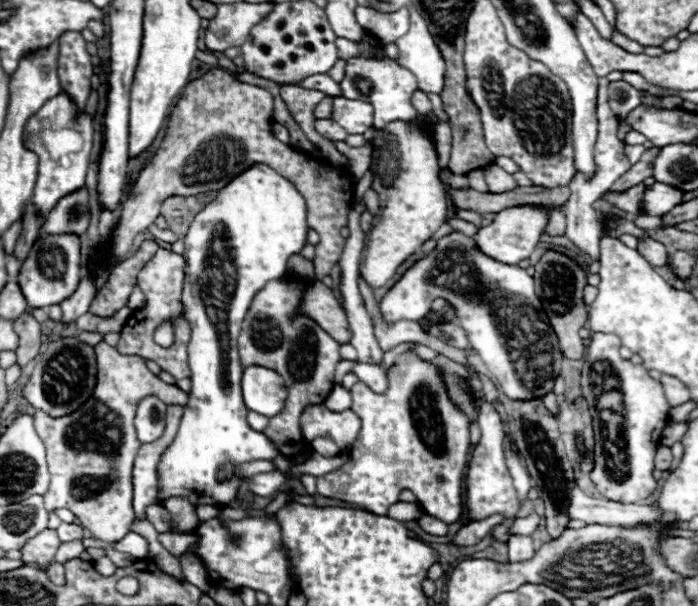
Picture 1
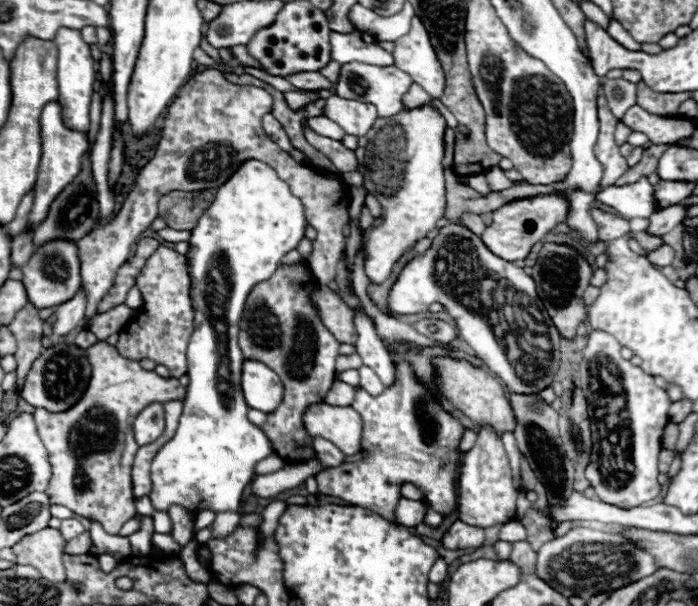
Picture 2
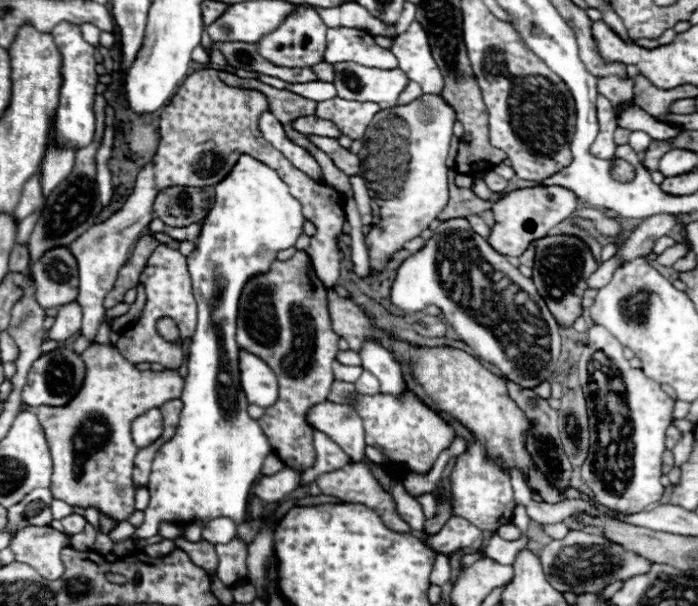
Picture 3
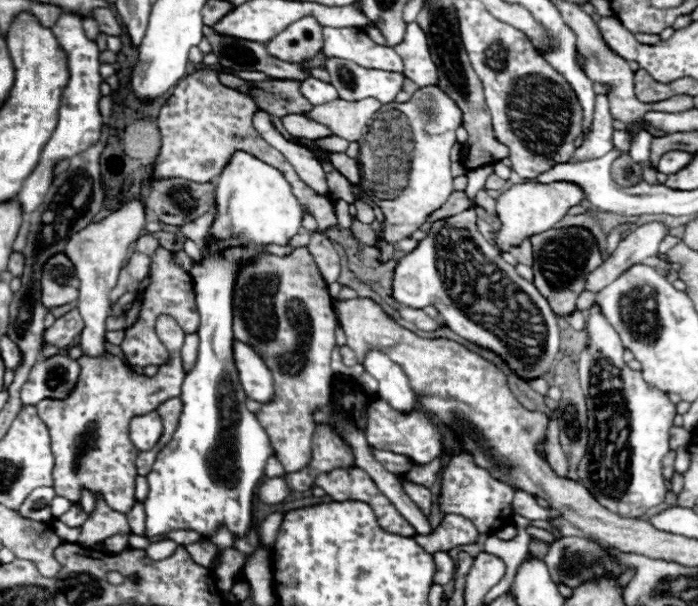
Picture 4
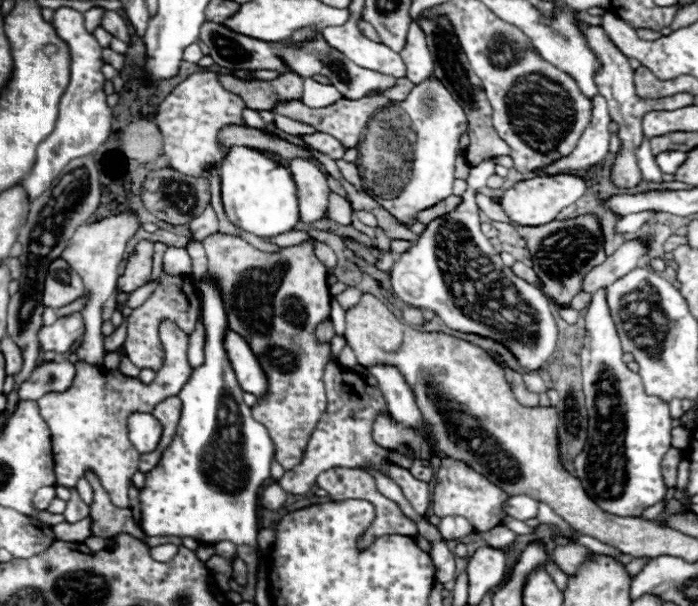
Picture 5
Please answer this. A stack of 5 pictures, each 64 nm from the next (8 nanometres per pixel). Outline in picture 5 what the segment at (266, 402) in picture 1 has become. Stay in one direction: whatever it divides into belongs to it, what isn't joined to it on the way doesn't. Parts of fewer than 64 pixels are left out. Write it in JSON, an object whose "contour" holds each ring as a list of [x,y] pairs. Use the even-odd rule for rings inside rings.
{"contour":[[[230,330],[226,334],[226,352],[232,360],[230,364],[238,376],[238,384],[242,386],[242,390],[254,394],[256,398],[264,396],[268,392],[268,378],[246,340]]]}

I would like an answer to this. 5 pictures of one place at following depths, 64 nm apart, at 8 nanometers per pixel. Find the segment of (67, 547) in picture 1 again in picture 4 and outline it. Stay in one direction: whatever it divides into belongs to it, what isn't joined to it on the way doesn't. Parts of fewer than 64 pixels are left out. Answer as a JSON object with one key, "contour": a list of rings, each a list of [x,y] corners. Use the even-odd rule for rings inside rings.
{"contour":[[[98,500],[96,510],[92,512],[92,516],[82,526],[82,532],[80,532],[76,542],[82,544],[84,548],[92,548],[96,542],[106,540],[108,536],[118,534],[118,532],[130,532],[126,516],[110,510],[102,500]]]}

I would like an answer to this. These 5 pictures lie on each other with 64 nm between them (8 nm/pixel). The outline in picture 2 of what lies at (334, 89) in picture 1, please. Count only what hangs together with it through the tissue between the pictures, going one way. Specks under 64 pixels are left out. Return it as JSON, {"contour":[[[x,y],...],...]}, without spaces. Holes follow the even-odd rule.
{"contour":[[[302,72],[298,76],[290,76],[288,82],[296,88],[302,88],[302,90],[330,90],[334,86],[320,72]]]}

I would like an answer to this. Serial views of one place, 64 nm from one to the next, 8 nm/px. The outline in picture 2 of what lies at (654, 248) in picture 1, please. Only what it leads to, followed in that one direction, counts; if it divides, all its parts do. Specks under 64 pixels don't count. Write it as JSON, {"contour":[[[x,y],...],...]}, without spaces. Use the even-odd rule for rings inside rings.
{"contour":[[[664,244],[664,246],[660,246],[658,250],[648,252],[646,258],[648,258],[652,264],[656,264],[656,266],[666,266],[666,264],[672,262],[672,258],[674,258],[674,250],[672,250],[670,246]]]}

